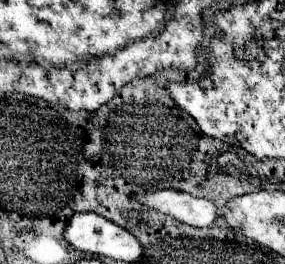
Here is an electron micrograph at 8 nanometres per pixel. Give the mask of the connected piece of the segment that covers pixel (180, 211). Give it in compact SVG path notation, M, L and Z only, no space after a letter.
M160 189L152 193L144 191L136 193L134 199L152 211L170 215L176 221L192 227L208 227L218 219L218 209L212 201L176 189Z

